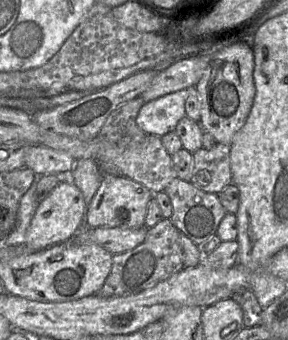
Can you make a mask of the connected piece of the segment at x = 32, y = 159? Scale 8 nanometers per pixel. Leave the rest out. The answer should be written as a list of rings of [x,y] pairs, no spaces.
[[[31,146],[25,155],[25,167],[30,168],[36,176],[72,171],[76,162],[77,161],[68,153],[45,146]]]

